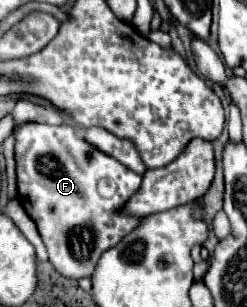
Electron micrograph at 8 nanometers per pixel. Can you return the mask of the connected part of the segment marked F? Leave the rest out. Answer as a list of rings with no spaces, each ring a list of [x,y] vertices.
[[[38,123],[20,125],[16,131],[16,173],[20,179],[18,183],[20,203],[28,213],[28,217],[36,223],[52,265],[64,277],[70,279],[90,277],[100,255],[106,249],[118,245],[122,237],[126,237],[142,223],[142,217],[122,213],[122,207],[140,189],[142,177],[132,169],[124,167],[114,157],[108,157],[102,151],[88,145],[70,125],[58,125],[58,127]]]

